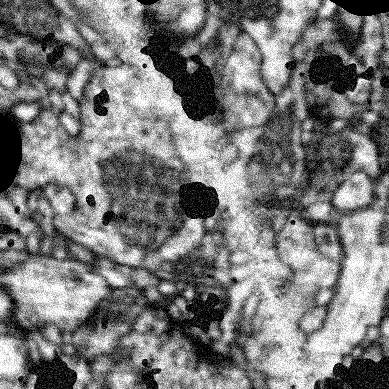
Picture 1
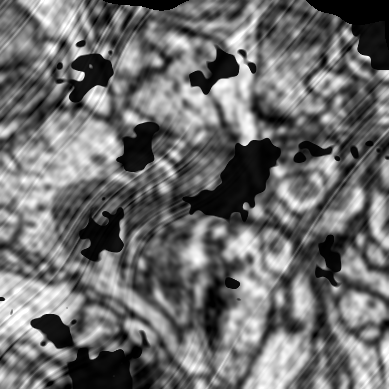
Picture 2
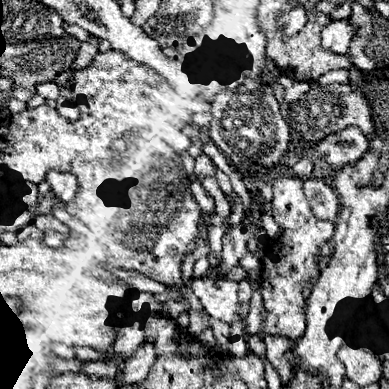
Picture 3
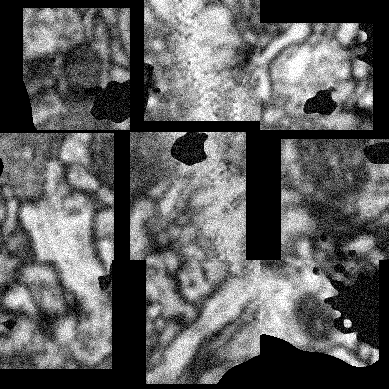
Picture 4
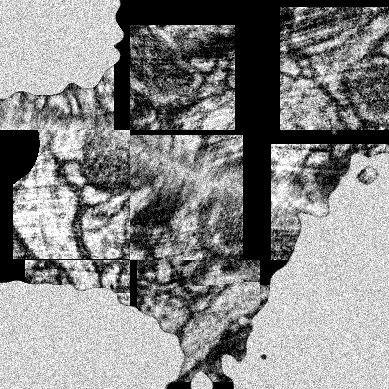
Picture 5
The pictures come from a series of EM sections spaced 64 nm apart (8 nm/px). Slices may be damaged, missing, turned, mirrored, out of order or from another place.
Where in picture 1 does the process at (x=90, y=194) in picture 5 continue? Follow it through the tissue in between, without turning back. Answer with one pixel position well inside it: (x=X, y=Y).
(x=318, y=212)

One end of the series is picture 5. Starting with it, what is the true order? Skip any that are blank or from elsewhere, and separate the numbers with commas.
5, 4, 1, 3, 2

